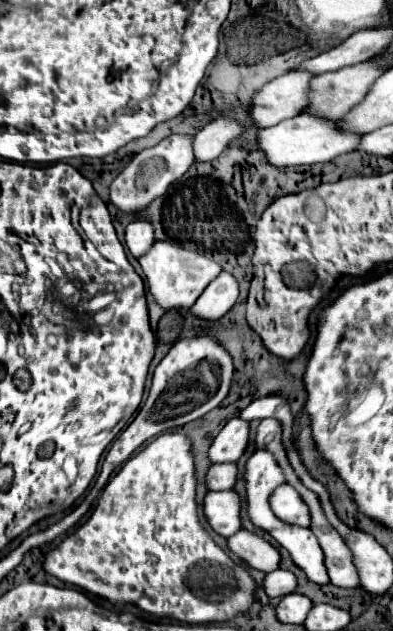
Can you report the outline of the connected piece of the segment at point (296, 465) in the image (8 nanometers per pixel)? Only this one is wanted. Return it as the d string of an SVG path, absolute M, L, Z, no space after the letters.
M269 395L269 397L257 399L257 401L253 401L247 409L241 411L241 417L247 419L247 421L265 419L265 417L275 417L275 419L279 419L281 425L283 425L283 443L285 443L285 447L287 447L289 461L291 461L295 473L297 473L301 479L307 479L307 477L311 475L309 469L305 467L305 463L303 463L301 457L299 457L299 451L297 451L297 445L295 445L295 439L293 439L293 415L291 415L289 401L287 401L285 397Z

